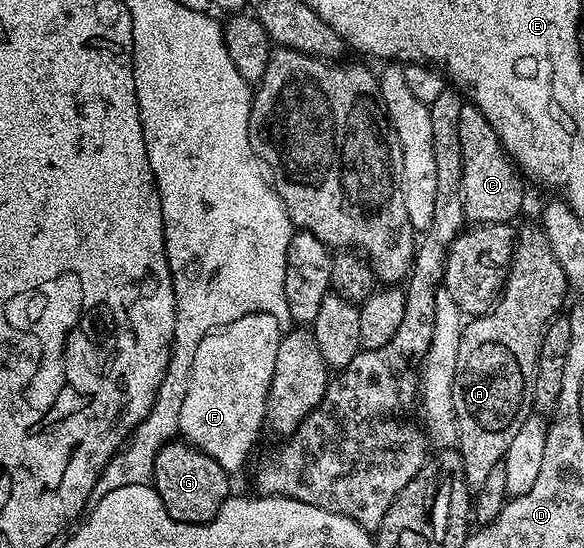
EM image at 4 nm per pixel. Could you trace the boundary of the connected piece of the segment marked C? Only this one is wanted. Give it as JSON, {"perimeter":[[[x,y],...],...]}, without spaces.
{"perimeter":[[[464,102],[457,119],[457,138],[461,147],[461,183],[460,197],[463,199],[463,218],[468,224],[511,223],[514,215],[523,207],[524,176],[515,166],[512,158],[501,145],[499,138],[493,133],[485,115],[472,103]]]}

